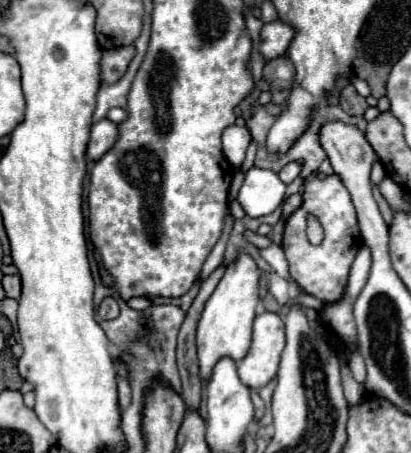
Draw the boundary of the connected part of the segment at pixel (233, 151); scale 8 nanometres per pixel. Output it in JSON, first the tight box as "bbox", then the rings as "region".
{"bbox":[223,125,251,167],"region":[[[231,125],[223,131],[223,153],[233,167],[239,167],[243,163],[249,141],[251,141],[251,133],[247,127]]]}

